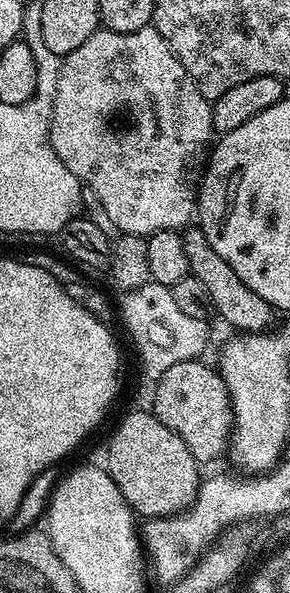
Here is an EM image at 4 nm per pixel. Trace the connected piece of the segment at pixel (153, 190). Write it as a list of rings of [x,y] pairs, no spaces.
[[[100,27],[93,35],[89,35],[89,39],[85,39],[85,43],[81,43],[81,47],[77,47],[77,51],[68,53],[63,58],[61,75],[57,79],[57,91],[51,104],[51,146],[53,151],[57,151],[61,163],[65,163],[65,167],[69,167],[69,171],[73,171],[73,175],[77,175],[77,179],[83,182],[84,186],[92,188],[94,194],[101,199],[106,214],[116,224],[119,233],[135,233],[139,237],[147,237],[166,229],[179,231],[190,222],[187,220],[190,217],[192,220],[197,213],[199,183],[207,163],[209,150],[213,145],[211,107],[212,102],[203,98],[197,83],[187,74],[185,67],[169,47],[169,43],[161,39],[161,35],[154,27],[132,33],[118,33]]]

